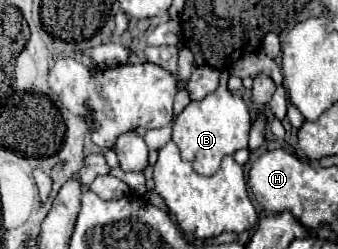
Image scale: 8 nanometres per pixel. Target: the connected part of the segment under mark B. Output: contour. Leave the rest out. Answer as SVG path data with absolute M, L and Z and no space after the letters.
M221 82L213 94L199 102L189 102L187 108L177 116L173 126L173 142L179 146L181 158L193 162L197 174L213 176L225 156L249 146L249 128L251 116L247 104L241 100L241 96L231 94L225 82Z

